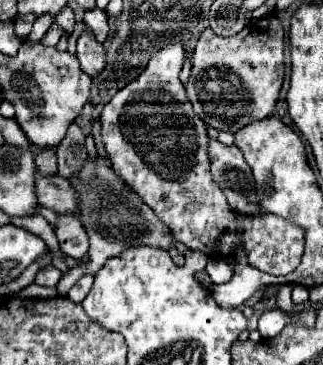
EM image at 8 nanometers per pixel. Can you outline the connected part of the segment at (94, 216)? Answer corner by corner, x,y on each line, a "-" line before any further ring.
96,156
96,158
86,158
82,168
74,172
70,178
70,184
76,188
76,198
78,198
78,218
88,234
90,248
88,248
88,260
76,264
74,268
68,270
68,274
62,276
58,282
56,290
58,296
66,296
68,290
82,278
84,274
96,276
102,264
106,264
108,258
114,258
122,254
122,250
130,246
158,246
164,250
176,248
178,252
186,252
186,248
180,242
174,242
174,234
162,226
162,220
122,182
122,176
112,170
108,158

